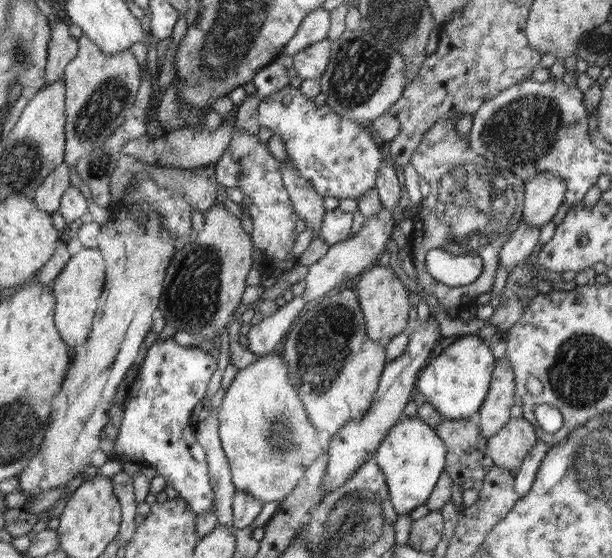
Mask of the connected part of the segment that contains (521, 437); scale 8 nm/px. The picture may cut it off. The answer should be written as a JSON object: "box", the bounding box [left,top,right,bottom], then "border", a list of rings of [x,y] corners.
{"box":[487,418,537,472],"border":[[[510,418],[487,439],[487,454],[494,465],[515,472],[537,441],[533,425],[527,419]]]}

